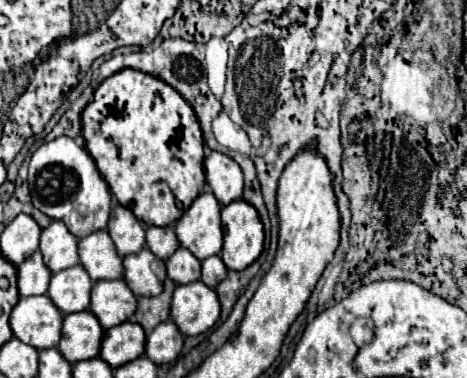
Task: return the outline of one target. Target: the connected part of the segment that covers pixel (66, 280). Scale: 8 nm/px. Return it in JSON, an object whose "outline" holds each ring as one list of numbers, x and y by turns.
{"outline":[[76,264,72,268,52,274,48,294,64,314,72,314,82,312,90,306,90,290,92,280,86,268,82,268,82,264]]}

